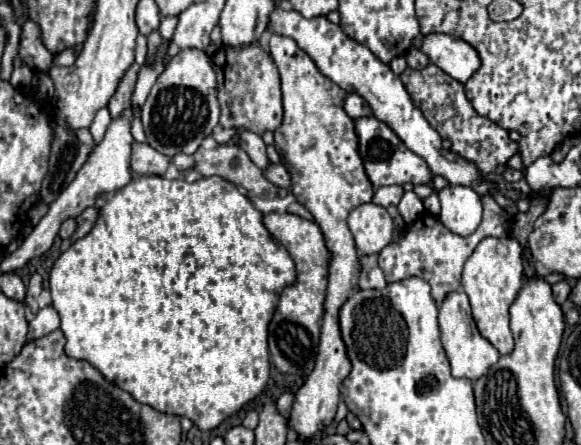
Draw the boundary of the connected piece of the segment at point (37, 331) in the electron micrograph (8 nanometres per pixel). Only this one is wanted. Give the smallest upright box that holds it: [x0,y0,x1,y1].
[28,306,60,340]

